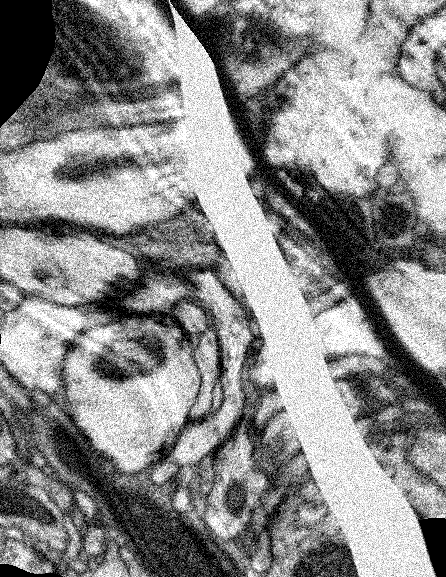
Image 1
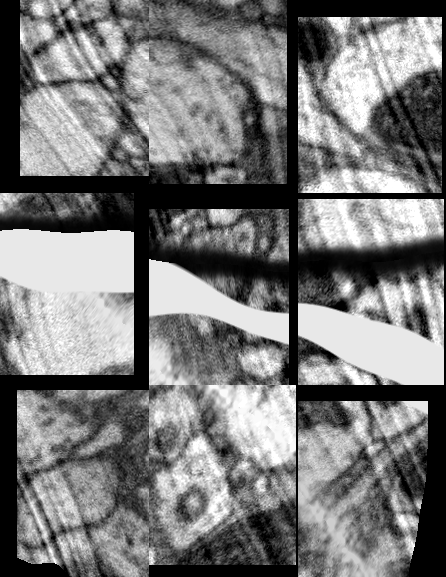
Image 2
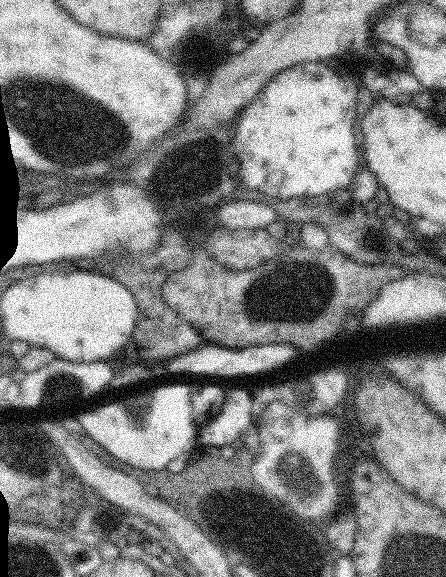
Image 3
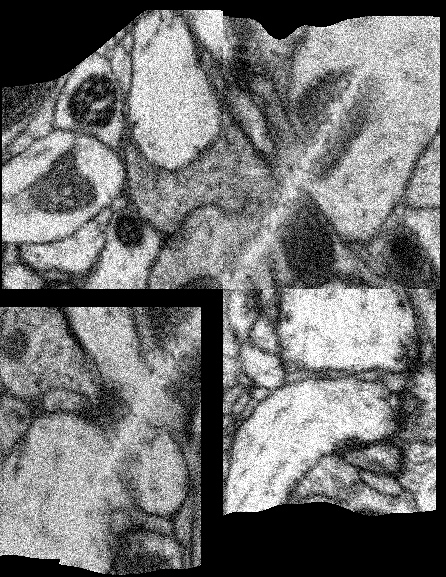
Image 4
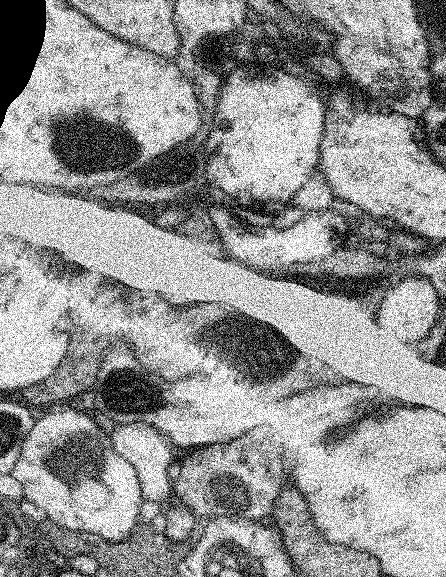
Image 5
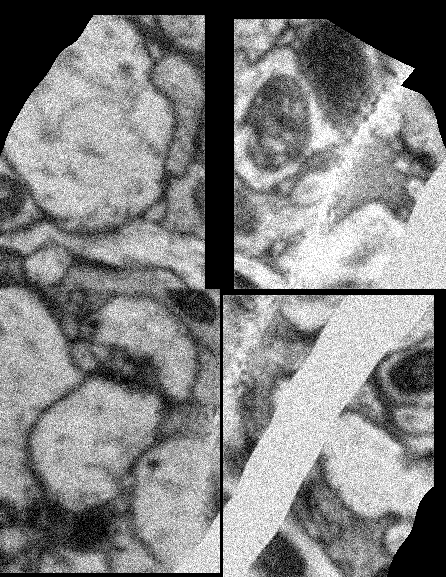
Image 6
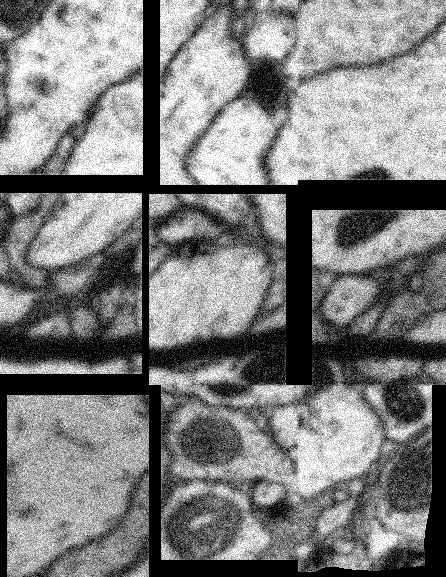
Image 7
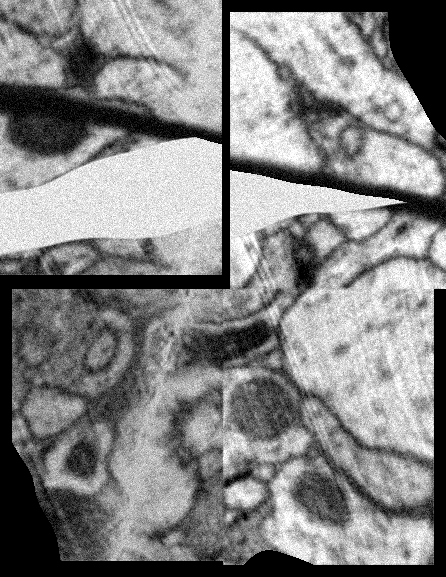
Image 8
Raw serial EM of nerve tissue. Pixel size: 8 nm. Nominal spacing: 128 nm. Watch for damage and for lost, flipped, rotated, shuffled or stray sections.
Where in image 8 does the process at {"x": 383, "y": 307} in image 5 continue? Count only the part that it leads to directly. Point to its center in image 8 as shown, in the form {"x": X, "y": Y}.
{"x": 362, "y": 217}

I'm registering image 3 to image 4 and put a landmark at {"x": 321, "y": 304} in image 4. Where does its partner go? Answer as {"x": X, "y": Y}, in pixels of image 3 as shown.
{"x": 290, "y": 156}

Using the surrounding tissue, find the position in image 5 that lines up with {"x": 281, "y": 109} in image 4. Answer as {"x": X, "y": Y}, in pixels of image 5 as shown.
{"x": 69, "y": 186}

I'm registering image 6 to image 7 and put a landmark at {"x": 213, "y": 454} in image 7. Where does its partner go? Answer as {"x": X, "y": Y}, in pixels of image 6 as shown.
{"x": 245, "y": 206}

